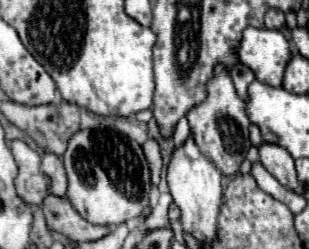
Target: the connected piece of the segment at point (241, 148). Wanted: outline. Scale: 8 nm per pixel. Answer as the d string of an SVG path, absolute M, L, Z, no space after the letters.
M216 65L212 81L208 81L206 85L206 99L188 111L188 121L202 153L208 155L218 165L222 175L236 175L240 163L246 159L246 153L250 149L250 135L248 135L250 119L246 113L246 103L238 97L232 85L230 71L224 69L224 65Z

